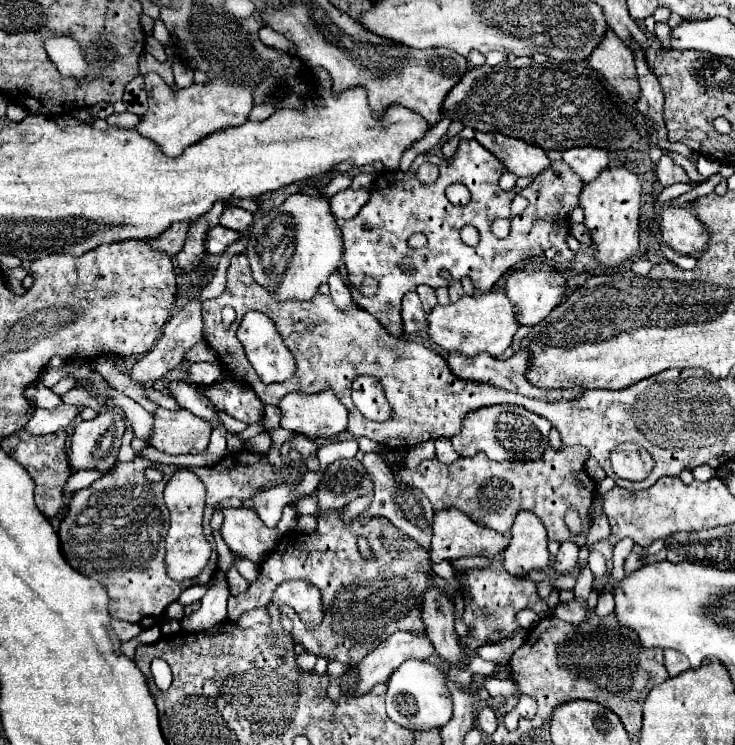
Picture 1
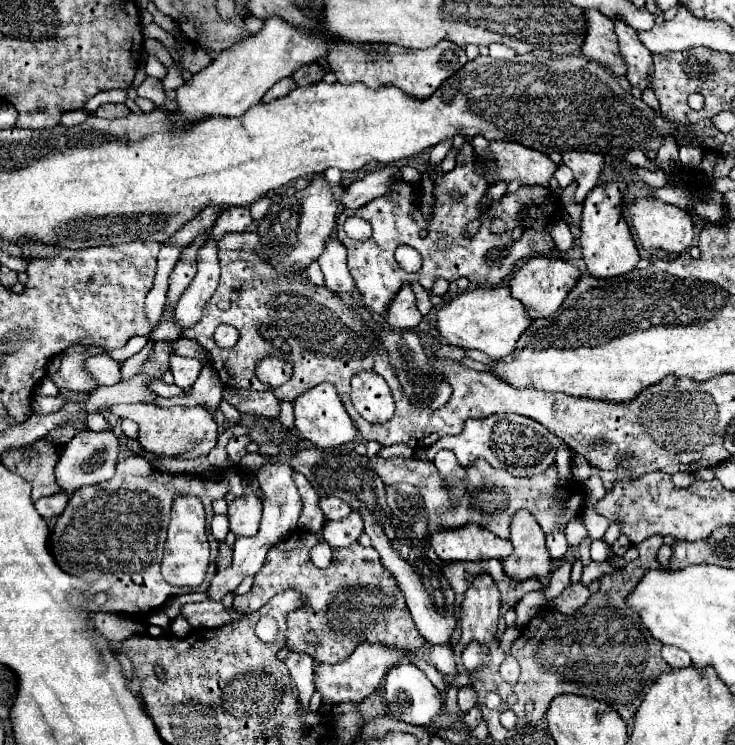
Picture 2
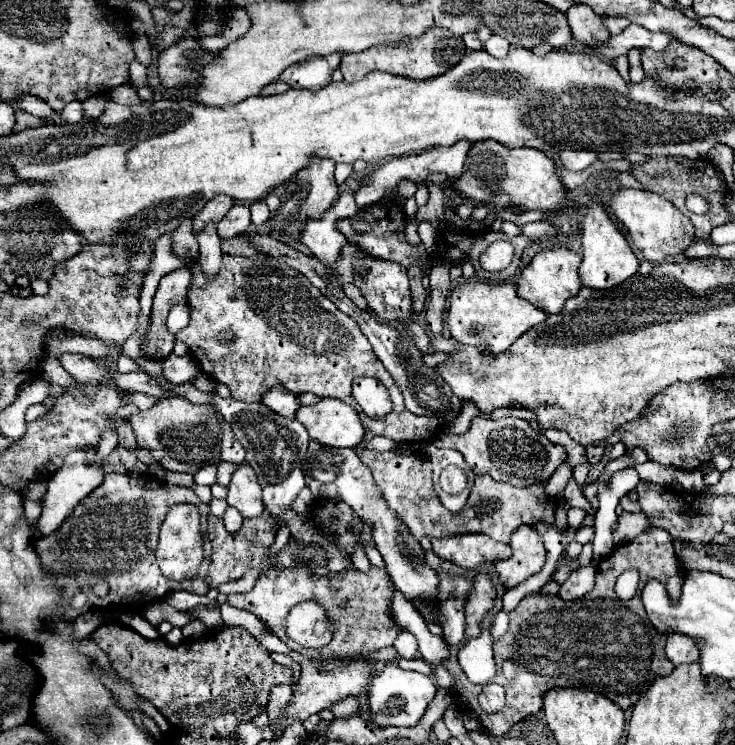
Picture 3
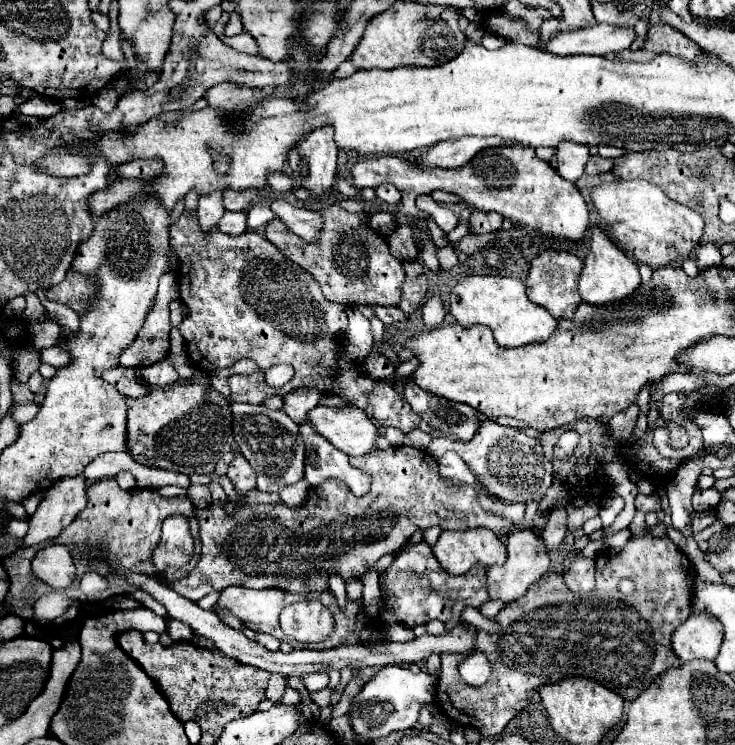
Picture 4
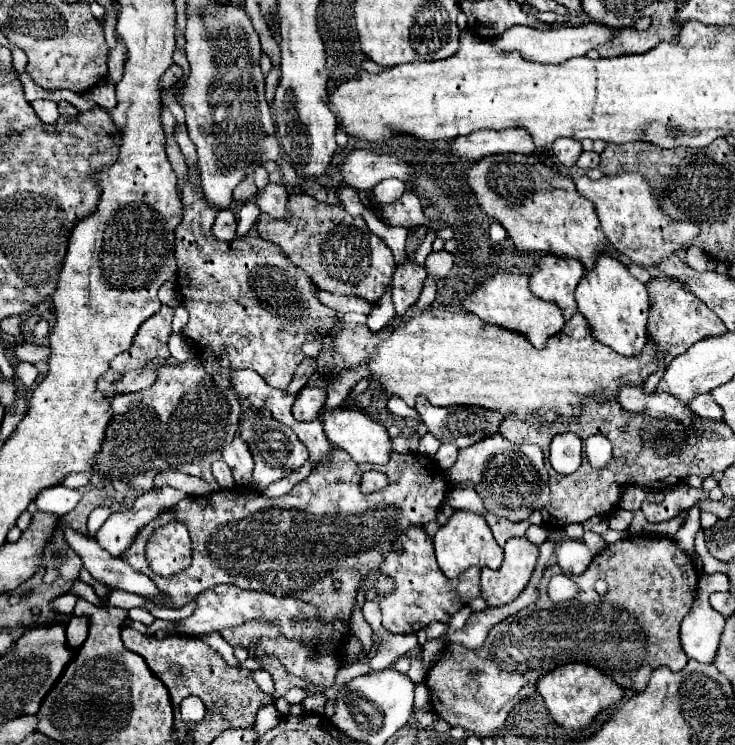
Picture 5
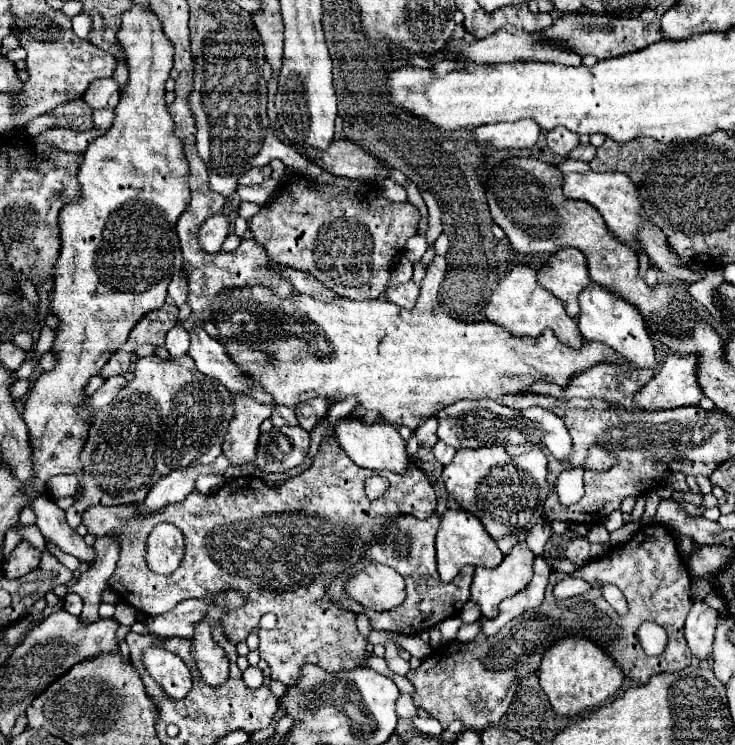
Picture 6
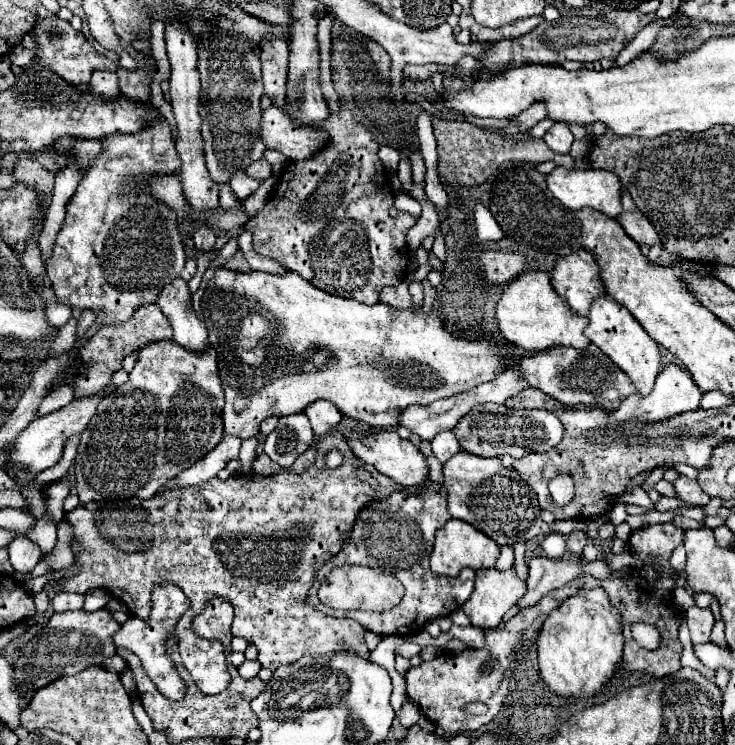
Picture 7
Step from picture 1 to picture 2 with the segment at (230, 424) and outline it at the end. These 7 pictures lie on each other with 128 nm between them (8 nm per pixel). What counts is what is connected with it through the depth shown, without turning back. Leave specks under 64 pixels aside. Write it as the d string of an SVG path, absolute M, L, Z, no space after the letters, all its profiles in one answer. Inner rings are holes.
M204 366L204 376L198 376L196 384L192 386L190 394L180 396L180 398L158 398L158 402L154 402L156 406L174 406L174 404L182 404L182 406L204 406L208 410L216 410L220 408L222 402L222 382L216 376L216 370L212 370L210 366Z

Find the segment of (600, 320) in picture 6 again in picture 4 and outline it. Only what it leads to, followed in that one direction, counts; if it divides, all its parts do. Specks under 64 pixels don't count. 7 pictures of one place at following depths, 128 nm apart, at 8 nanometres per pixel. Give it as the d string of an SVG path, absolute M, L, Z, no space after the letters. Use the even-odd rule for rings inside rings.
M594 226L590 232L590 250L584 258L584 268L578 278L578 286L582 300L590 304L622 300L640 286L638 266L624 252L620 252L620 248L616 248L616 244L612 244L612 240L598 226Z

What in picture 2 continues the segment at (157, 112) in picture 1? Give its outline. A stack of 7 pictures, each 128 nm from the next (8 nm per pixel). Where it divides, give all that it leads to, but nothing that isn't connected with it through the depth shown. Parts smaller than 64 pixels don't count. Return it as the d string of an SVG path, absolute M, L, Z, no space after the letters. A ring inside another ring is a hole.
M276 16L274 18L268 18L264 22L264 28L256 36L244 38L234 48L222 52L210 66L206 66L202 72L194 74L182 88L178 88L180 122L184 126L190 126L190 124L196 124L196 122L200 122L204 118L210 118L210 116L226 116L226 118L242 116L248 108L256 106L262 100L262 96L266 94L266 90L272 88L278 80L282 80L286 76L292 76L300 66L310 64L310 62L316 62L318 58L326 56L328 46L330 44L326 44L326 40L320 34L310 36L308 32L296 30L296 28L292 28L290 24L286 24L284 20L280 20ZM150 76L138 86L138 96L152 100L154 106L164 106L164 100L166 100L162 82L158 78L150 78Z

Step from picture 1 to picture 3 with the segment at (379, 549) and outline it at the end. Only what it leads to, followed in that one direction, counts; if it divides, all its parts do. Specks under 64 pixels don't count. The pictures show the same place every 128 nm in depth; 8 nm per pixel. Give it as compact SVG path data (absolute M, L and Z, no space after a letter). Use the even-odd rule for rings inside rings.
M296 564L290 568L274 566L274 568L264 570L252 592L230 594L228 604L256 614L260 620L264 620L268 624L270 632L276 634L282 642L286 642L292 650L296 650L308 658L326 658L328 660L328 658L336 658L336 656L340 656L340 658L356 656L356 654L366 656L368 652L392 646L396 636L402 630L406 630L404 626L400 626L394 620L394 616L390 612L392 596L394 596L394 592L390 588L390 578L386 576L384 568L370 566L368 572L348 568L340 574L330 572L328 576L314 576L308 568L304 568L302 564ZM306 600L318 602L326 610L326 616L330 618L330 624L334 626L332 642L318 650L302 648L286 636L286 616L288 616L290 608L300 602L306 602Z

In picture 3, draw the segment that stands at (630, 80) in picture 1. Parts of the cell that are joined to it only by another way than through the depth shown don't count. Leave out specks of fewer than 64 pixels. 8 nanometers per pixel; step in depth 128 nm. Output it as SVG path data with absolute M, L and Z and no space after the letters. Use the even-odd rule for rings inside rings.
M576 4L566 14L568 14L568 22L570 22L572 34L578 44L582 44L582 46L604 44L604 40L608 40L610 32L608 32L608 28L604 28L600 16L596 12L592 12L592 8L588 8L584 4Z

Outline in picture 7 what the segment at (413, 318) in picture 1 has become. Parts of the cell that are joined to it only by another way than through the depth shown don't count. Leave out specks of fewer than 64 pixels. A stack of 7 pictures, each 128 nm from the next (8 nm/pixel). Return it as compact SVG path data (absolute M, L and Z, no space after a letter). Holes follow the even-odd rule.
M342 106L340 114L330 114L322 128L332 138L328 148L320 150L310 160L290 162L280 174L280 182L264 210L250 218L244 228L254 234L254 250L258 254L280 262L316 288L340 298L354 298L362 304L376 304L382 288L400 284L406 276L410 254L406 232L418 222L418 216L408 216L408 212L394 208L394 190L378 158L378 142L364 126L354 122L350 110Z

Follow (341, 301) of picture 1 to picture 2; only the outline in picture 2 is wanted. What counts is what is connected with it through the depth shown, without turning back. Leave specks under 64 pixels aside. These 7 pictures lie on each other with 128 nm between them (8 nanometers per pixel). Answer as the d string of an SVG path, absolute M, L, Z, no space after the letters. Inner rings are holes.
M330 238L326 244L326 252L320 256L320 268L326 278L326 286L340 294L340 292L354 292L354 280L346 266L346 248L340 240Z

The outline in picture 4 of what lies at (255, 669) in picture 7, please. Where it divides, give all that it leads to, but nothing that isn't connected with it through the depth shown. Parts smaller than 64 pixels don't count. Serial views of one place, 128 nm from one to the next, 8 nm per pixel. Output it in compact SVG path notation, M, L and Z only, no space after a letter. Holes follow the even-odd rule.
M272 674L272 678L268 680L268 686L266 686L266 698L270 702L280 702L282 696L286 692L286 680L284 676L280 674Z

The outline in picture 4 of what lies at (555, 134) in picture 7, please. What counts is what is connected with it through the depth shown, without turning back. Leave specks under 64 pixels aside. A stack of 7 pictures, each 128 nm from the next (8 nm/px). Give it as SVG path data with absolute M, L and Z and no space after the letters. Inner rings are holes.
M562 142L558 146L558 156L556 156L556 170L564 180L576 182L586 168L586 162L590 158L588 146L572 144L572 142Z

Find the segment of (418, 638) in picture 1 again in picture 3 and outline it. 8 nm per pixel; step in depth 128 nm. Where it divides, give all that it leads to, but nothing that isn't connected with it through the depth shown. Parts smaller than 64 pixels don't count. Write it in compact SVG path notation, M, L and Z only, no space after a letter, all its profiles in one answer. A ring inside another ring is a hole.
M292 652L290 658L302 666L302 676L300 676L300 684L296 686L298 690L294 692L294 698L288 706L284 726L288 726L292 720L302 720L304 722L310 714L318 714L320 710L330 708L334 702L338 702L342 698L348 698L348 696L358 698L358 696L366 694L366 690L368 690L370 676L372 676L372 666L366 660L350 658L350 660L340 660L340 662L328 660L328 662L318 664L314 660L308 660L306 656L300 656L298 652Z

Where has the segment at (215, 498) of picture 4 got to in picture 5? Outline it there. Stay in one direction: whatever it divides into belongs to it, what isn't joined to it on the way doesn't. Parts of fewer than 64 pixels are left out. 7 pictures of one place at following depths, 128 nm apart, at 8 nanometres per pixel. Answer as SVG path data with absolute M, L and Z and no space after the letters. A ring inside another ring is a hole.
M200 360L158 368L154 386L136 394L114 396L112 408L114 418L106 430L102 450L96 456L96 464L106 478L120 478L136 490L152 490L158 472L180 470L208 482L212 492L220 490L210 466L222 458L224 446L234 440L242 408L230 388L216 388Z

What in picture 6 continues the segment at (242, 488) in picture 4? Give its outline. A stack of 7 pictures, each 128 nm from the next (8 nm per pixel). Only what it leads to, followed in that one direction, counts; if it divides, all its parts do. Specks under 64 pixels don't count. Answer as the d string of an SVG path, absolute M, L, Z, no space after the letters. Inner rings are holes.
M234 394L234 420L230 422L222 446L222 452L228 456L232 466L240 468L256 458L260 424L270 418L270 412L272 406L258 404L244 394Z

